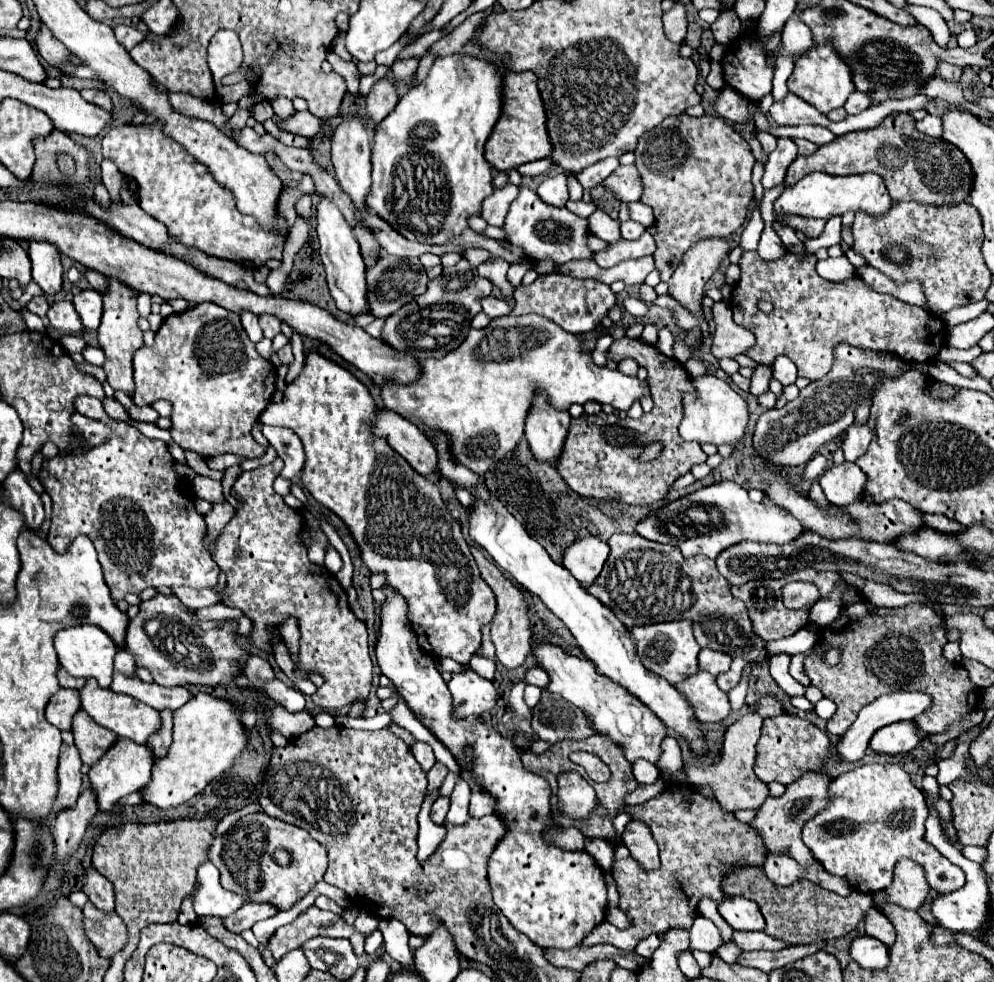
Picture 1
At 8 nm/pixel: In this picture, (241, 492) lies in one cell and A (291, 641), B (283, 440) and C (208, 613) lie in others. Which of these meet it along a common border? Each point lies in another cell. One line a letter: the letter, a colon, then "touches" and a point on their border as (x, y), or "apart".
A: touches (300, 645)
B: touches (282, 464)
C: touches (233, 607)

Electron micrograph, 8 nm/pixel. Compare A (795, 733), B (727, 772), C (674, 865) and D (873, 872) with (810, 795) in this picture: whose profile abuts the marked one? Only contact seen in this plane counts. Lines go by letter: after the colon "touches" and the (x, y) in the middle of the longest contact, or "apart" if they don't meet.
A: touches (800, 777)
B: touches (762, 803)
C: touches (758, 836)
D: touches (809, 819)

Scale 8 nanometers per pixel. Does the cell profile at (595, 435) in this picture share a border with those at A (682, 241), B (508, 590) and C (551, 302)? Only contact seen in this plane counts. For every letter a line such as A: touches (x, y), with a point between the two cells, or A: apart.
A: apart
B: apart
C: apart

